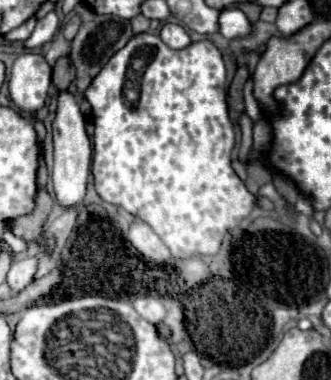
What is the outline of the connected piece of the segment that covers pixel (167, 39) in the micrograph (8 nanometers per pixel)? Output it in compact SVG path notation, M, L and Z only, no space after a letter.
M164 23L160 37L170 49L184 49L190 45L190 35L182 25L176 25L176 23Z

